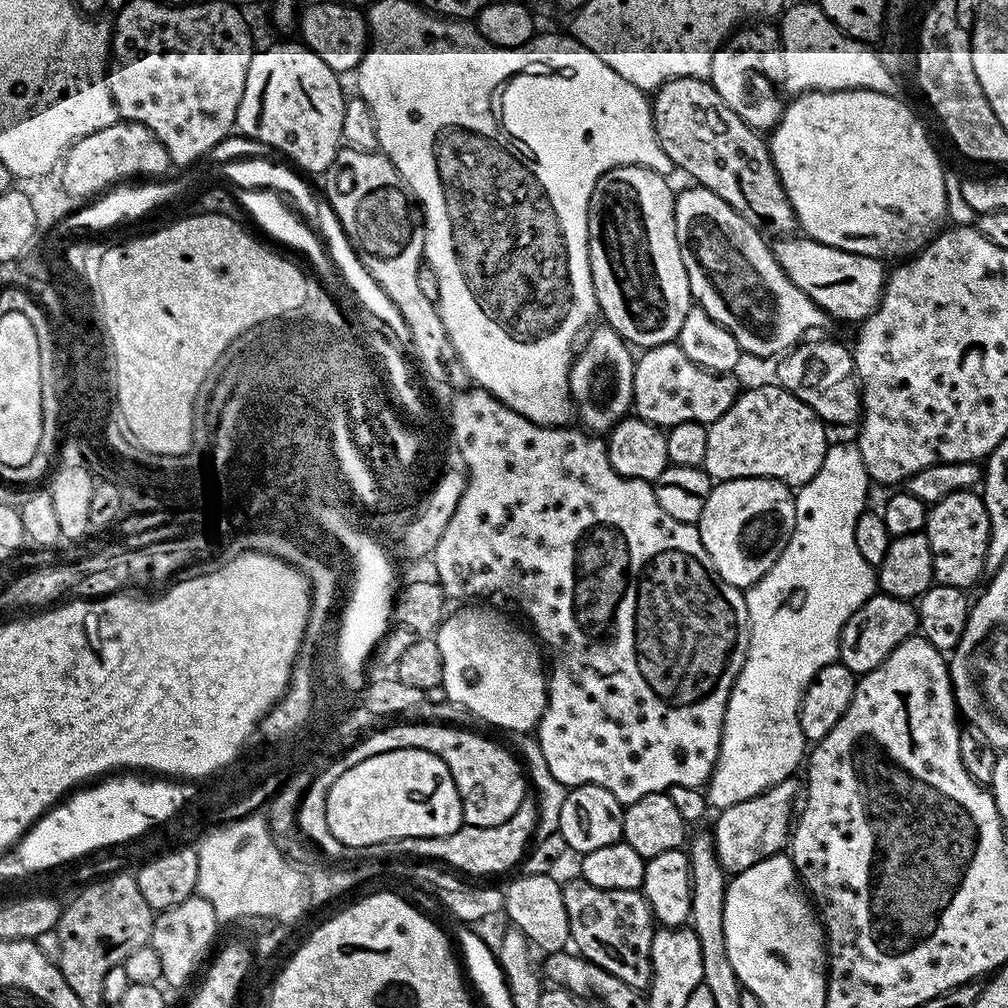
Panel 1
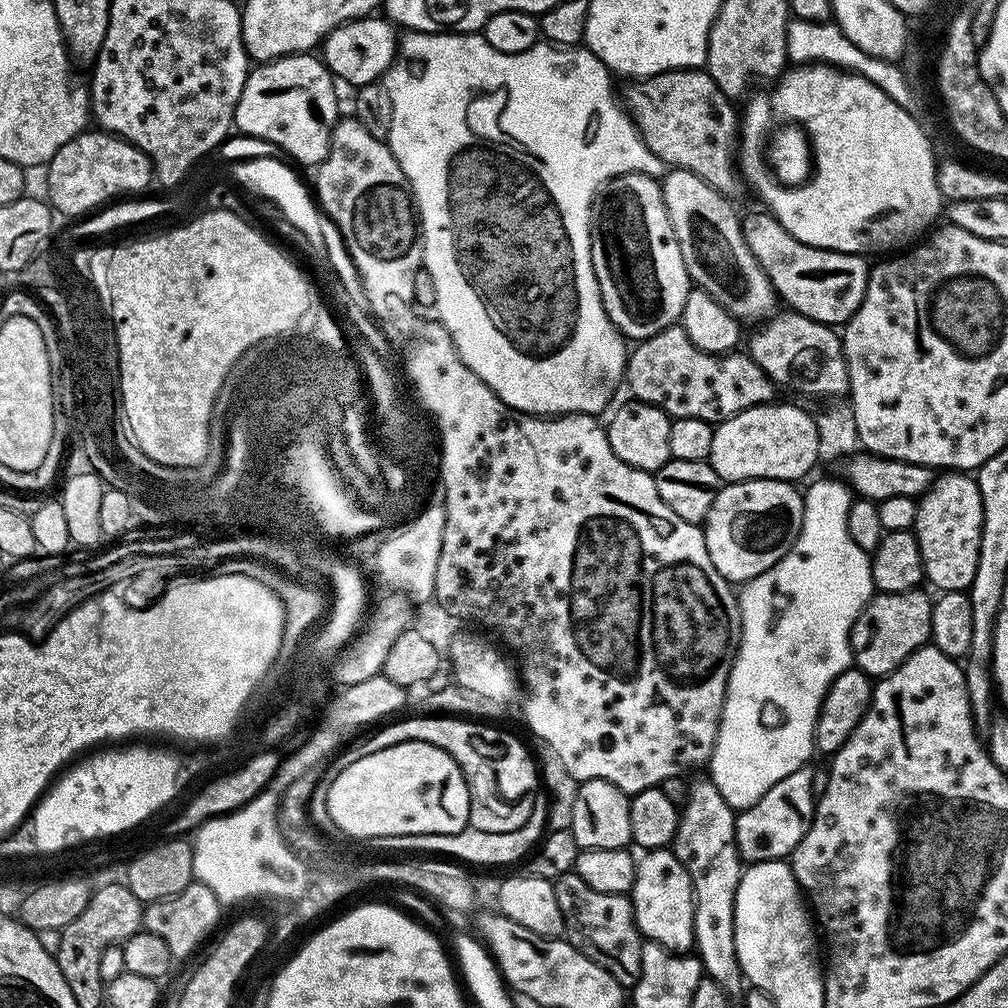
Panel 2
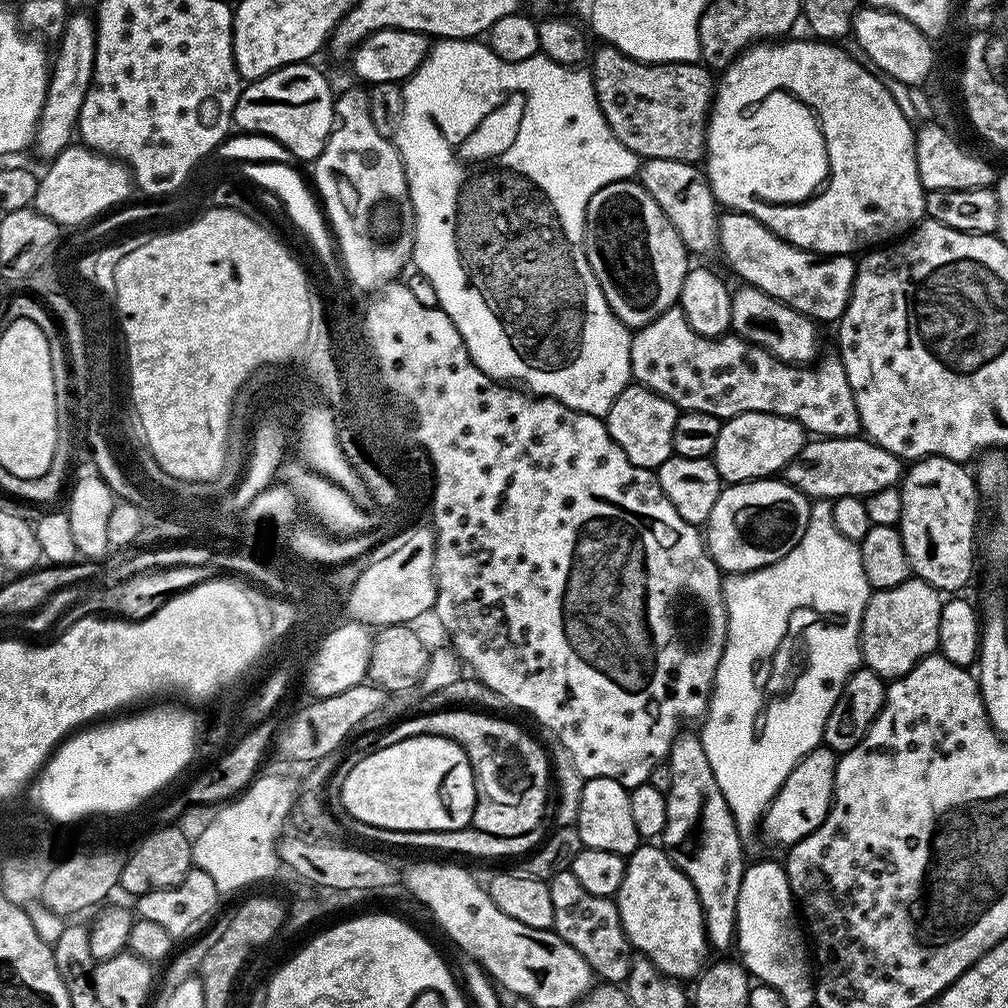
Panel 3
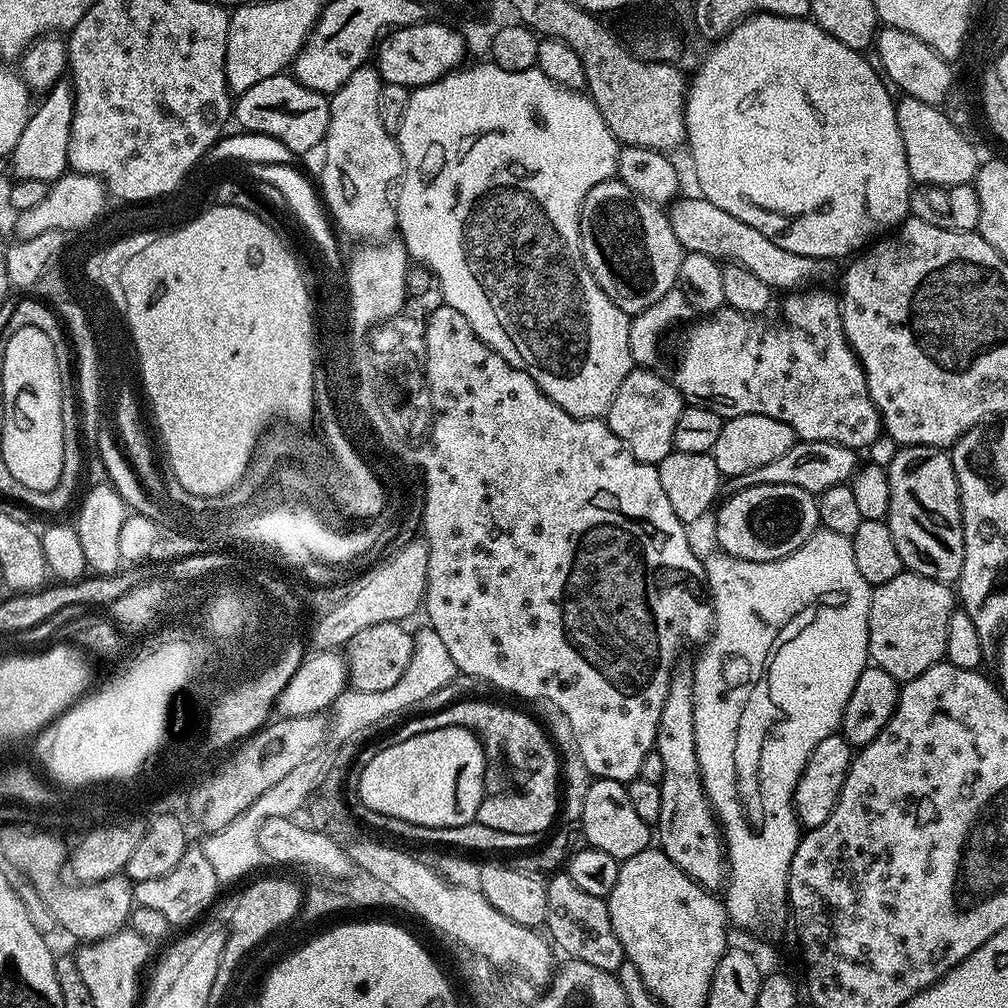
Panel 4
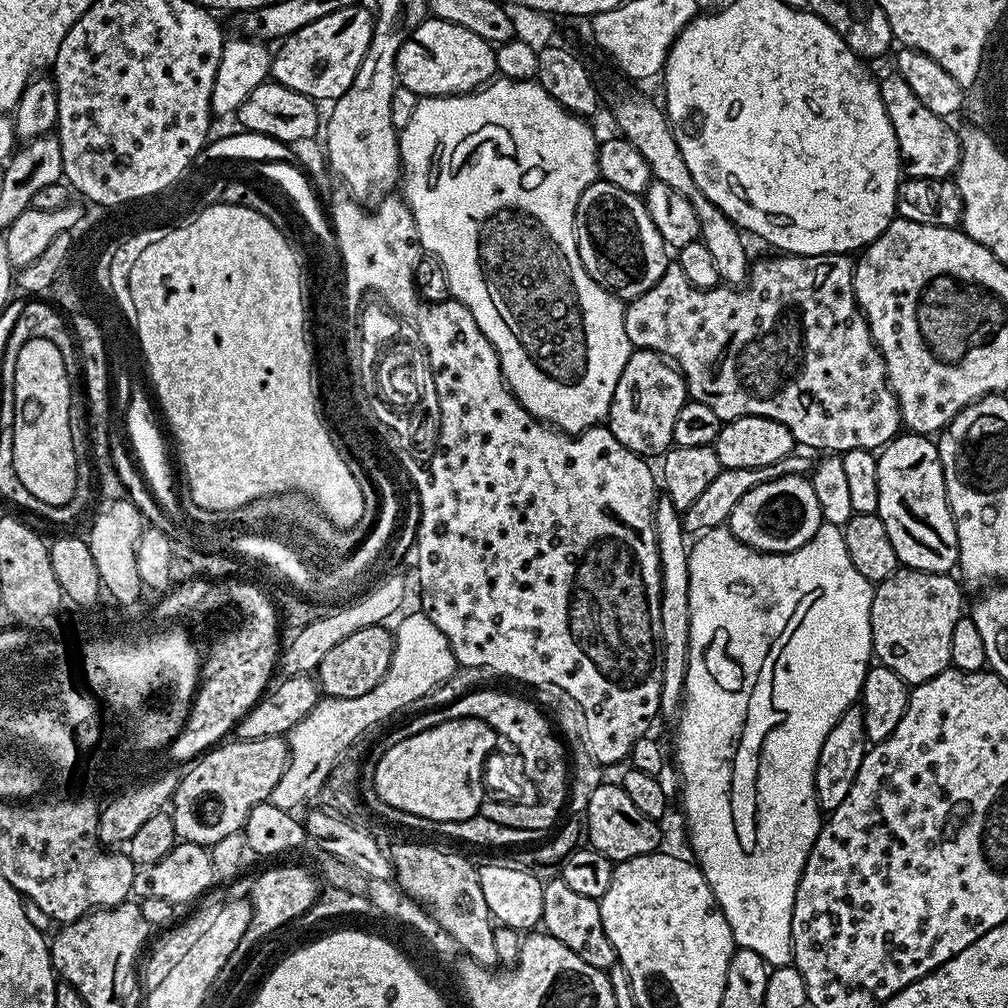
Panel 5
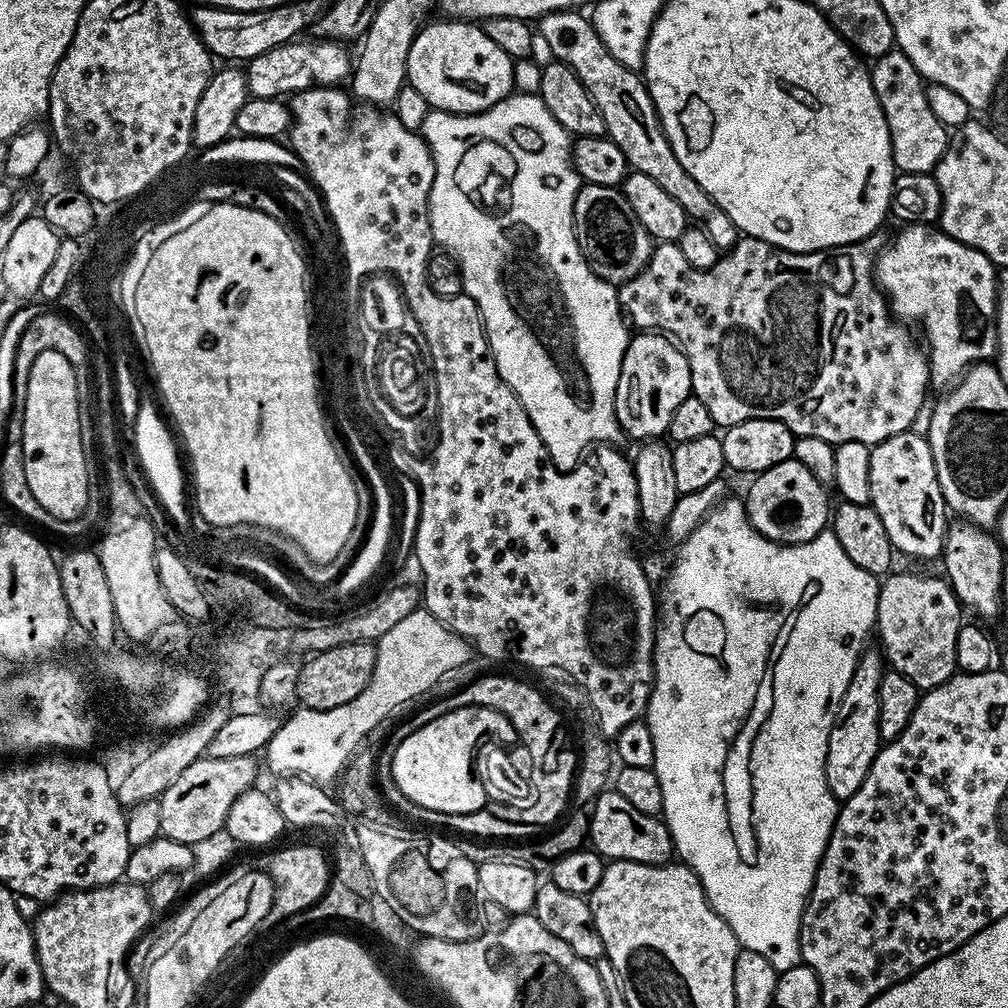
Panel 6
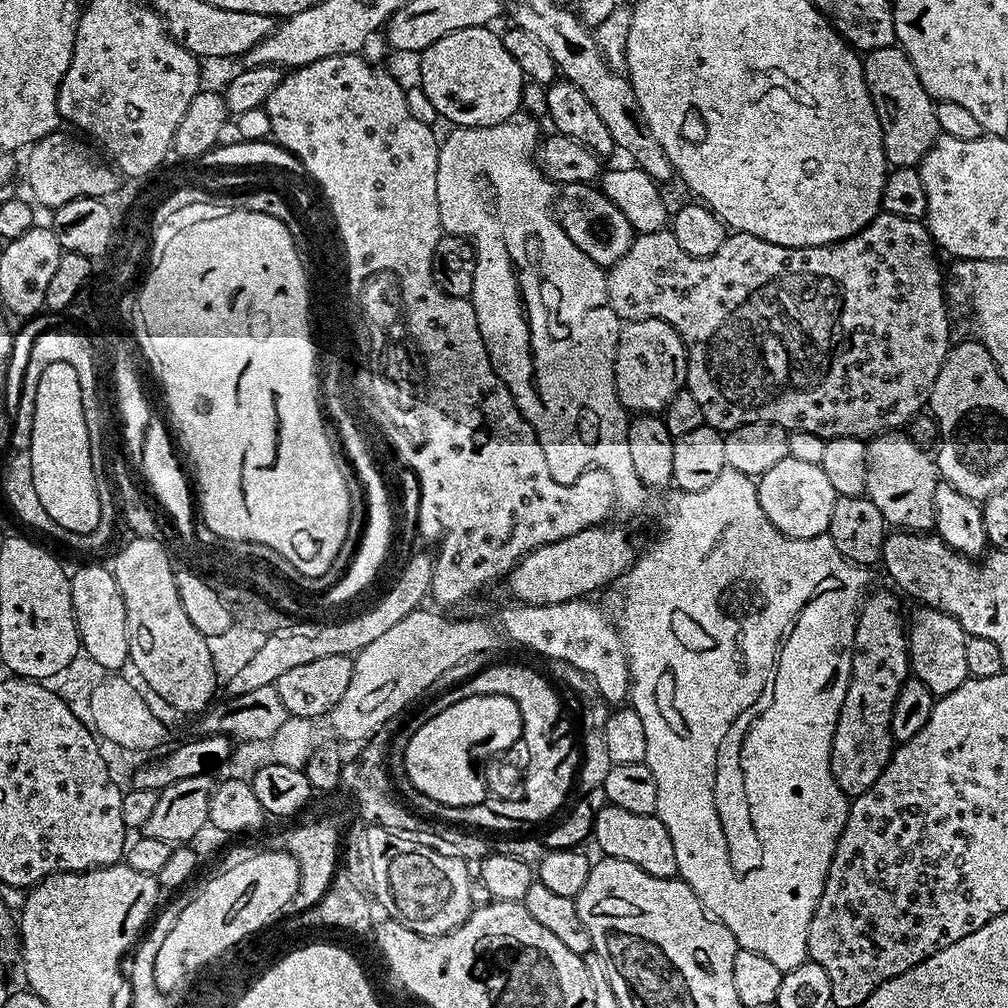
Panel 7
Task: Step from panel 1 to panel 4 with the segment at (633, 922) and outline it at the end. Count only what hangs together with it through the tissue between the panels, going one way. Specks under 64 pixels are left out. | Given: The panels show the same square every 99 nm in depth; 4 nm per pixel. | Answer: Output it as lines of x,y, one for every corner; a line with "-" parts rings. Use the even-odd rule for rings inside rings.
560,870
555,874
557,876
549,875
546,880
548,889
544,924
548,928
546,932
551,943
560,952
564,951
565,957
598,966
598,970
619,973
626,957
622,942
618,942
618,934
614,934
614,926
610,922
607,899
586,894
586,890
582,890
582,886
578,886
578,882
574,882
574,878
570,878
567,871

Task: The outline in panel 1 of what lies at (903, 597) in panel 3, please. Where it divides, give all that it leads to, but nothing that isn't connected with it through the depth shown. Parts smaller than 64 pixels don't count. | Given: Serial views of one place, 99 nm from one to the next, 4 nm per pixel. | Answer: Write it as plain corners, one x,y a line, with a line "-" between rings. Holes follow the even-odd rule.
883,594
872,595
848,619
840,635
839,663
845,664
850,671
857,674
874,670
882,662
886,662
892,651
918,632
918,612
909,601

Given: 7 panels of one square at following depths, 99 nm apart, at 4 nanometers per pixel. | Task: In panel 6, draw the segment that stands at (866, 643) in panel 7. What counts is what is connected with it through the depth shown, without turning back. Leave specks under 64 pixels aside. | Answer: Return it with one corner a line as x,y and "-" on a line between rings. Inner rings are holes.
865,651
856,664
854,674
850,678
850,686
846,686
846,694
842,694
842,702
836,711
836,721
830,730
828,749
826,750
826,782
836,795
837,801
848,800
862,786
874,758
880,752
882,741
878,730
878,686
886,671
886,661
879,651

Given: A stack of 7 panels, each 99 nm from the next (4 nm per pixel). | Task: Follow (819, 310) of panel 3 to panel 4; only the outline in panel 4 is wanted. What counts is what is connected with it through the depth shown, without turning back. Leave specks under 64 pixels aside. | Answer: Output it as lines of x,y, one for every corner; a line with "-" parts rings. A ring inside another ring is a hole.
695,195
673,200
666,212
670,230
674,230
674,238
678,238
684,252
706,254
717,262
740,264
762,278
762,282
766,282
773,290
800,290
815,285
812,283
816,279
824,280
831,274
832,268
828,265
831,263
827,259
799,256
790,250
782,250
782,246
770,242
770,238
754,230
754,226
746,226
746,222
734,218
734,214
726,214
726,210
714,206
714,202
705,200
703,195

